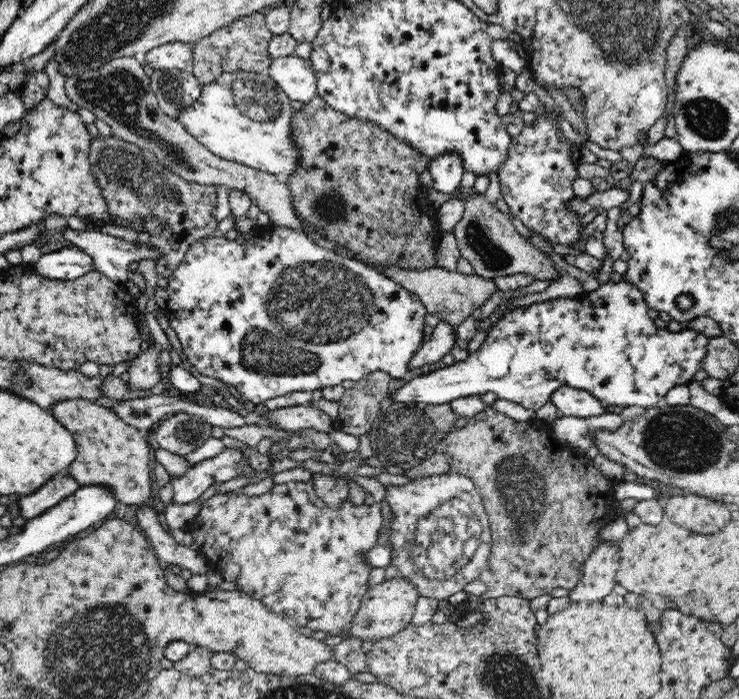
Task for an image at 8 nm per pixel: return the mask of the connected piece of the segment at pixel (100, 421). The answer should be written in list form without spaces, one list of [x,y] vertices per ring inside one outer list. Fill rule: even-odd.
[[[72,399],[58,402],[50,409],[60,424],[72,433],[77,446],[77,457],[69,466],[69,474],[83,486],[94,485],[110,489],[110,495],[116,499],[119,506],[136,505],[141,507],[151,497],[155,485],[150,475],[150,449],[145,434],[126,424],[108,407],[99,406],[88,399]]]

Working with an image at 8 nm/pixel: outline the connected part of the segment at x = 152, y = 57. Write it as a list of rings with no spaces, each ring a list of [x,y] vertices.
[[[174,41],[157,46],[149,50],[143,57],[143,67],[148,65],[154,70],[182,70],[186,73],[193,72],[193,46],[192,43]]]

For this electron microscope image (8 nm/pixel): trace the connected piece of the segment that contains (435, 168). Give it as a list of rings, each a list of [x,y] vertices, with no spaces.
[[[442,153],[428,164],[428,168],[432,176],[432,188],[436,191],[450,195],[460,186],[464,167],[456,153]]]

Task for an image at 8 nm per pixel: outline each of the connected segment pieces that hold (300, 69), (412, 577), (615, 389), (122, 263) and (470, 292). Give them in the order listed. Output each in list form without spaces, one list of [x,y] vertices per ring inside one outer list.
[[[296,55],[272,60],[266,74],[290,101],[307,102],[317,96],[317,78],[310,59]]]
[[[452,472],[418,477],[403,485],[383,485],[383,488],[385,490],[384,500],[386,500],[391,510],[391,519],[388,524],[390,539],[386,543],[386,546],[389,546],[391,549],[392,554],[389,566],[396,567],[398,569],[398,576],[410,581],[416,587],[416,590],[424,590],[424,582],[428,586],[432,586],[432,582],[428,582],[428,578],[421,577],[421,573],[412,563],[412,555],[409,554],[409,547],[413,546],[413,535],[416,533],[418,518],[422,514],[430,512],[440,502],[444,502],[448,498],[459,498],[468,504],[480,504],[480,495],[474,483],[467,476]]]
[[[622,278],[620,281],[608,281],[603,285],[599,285],[598,289],[592,290],[592,292],[583,292],[581,295],[570,298],[569,296],[558,296],[558,298],[550,298],[550,300],[535,302],[530,305],[519,305],[514,308],[510,308],[491,326],[491,330],[485,341],[481,344],[481,347],[475,352],[470,353],[468,357],[460,362],[454,363],[452,366],[441,365],[435,371],[430,371],[425,375],[419,375],[414,377],[400,388],[386,392],[386,396],[392,400],[392,403],[415,403],[422,402],[424,404],[446,404],[446,402],[452,402],[458,398],[464,398],[464,396],[476,396],[486,394],[486,392],[494,392],[497,394],[497,398],[507,401],[515,402],[522,405],[522,407],[536,411],[542,408],[548,400],[550,401],[550,394],[554,390],[562,386],[569,386],[580,390],[588,391],[594,398],[598,399],[600,403],[610,406],[618,406],[622,409],[628,406],[642,406],[642,408],[650,408],[662,400],[666,396],[669,390],[672,390],[675,386],[688,385],[693,380],[694,374],[702,369],[702,361],[706,356],[709,337],[690,328],[682,328],[678,332],[672,332],[667,328],[658,327],[653,319],[648,316],[649,306],[647,305],[644,293],[631,282]]]
[[[68,228],[65,230],[64,239],[70,240],[74,246],[80,247],[86,254],[92,257],[94,270],[102,272],[114,282],[126,283],[128,278],[128,267],[133,262],[139,263],[142,260],[155,260],[163,257],[163,252],[157,246],[151,246],[147,238],[141,237],[137,242],[127,241],[112,235],[104,234],[101,231],[88,229],[87,231],[76,231]]]
[[[364,258],[363,262],[369,267],[380,270],[382,274],[415,294],[423,302],[424,308],[429,314],[437,316],[441,321],[446,321],[455,328],[464,322],[476,308],[480,308],[497,290],[493,279],[476,274],[462,274],[457,269],[450,271],[444,267],[436,266],[422,268],[422,270],[408,270],[400,268],[397,264],[379,266],[379,264],[369,262],[368,258]]]

